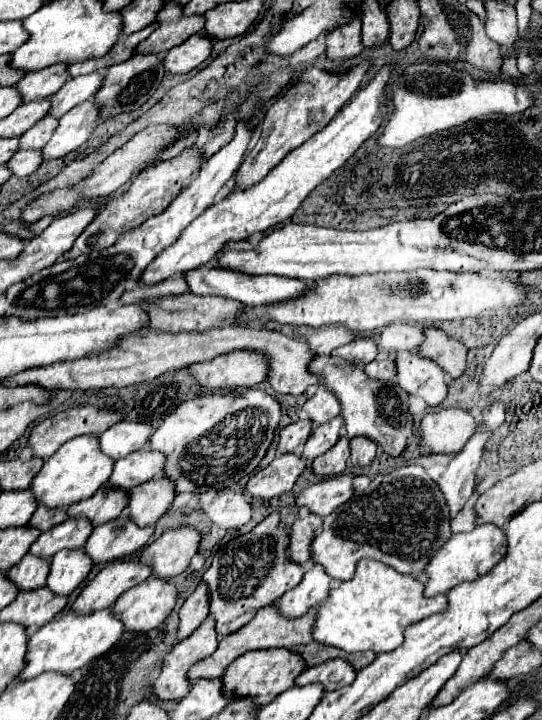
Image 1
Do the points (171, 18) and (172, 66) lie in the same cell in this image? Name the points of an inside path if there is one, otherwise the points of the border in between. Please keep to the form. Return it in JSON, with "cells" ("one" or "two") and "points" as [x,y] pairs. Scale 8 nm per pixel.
{"cells":"two","points":[[162,58],[171,49],[187,41],[189,37],[204,30]]}

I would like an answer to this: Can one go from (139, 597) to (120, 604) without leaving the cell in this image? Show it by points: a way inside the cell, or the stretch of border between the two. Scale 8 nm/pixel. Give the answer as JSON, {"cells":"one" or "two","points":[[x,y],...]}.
{"cells":"one","points":[[129,599]]}

